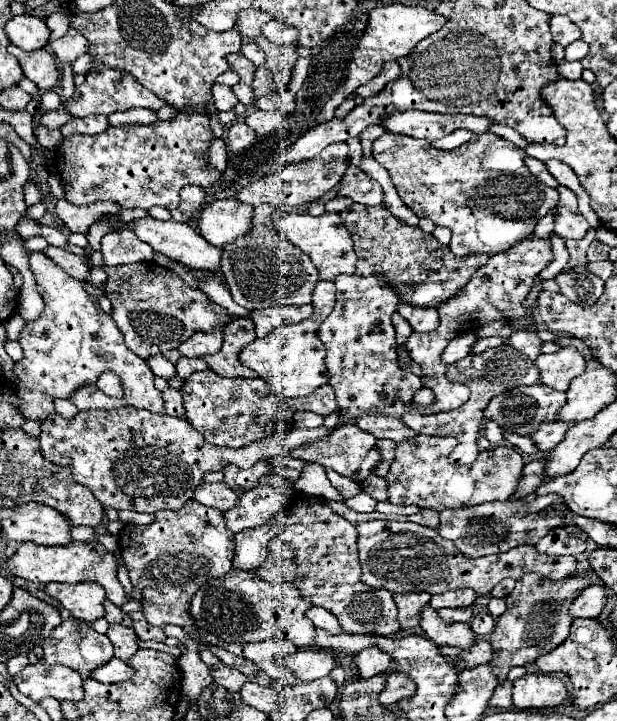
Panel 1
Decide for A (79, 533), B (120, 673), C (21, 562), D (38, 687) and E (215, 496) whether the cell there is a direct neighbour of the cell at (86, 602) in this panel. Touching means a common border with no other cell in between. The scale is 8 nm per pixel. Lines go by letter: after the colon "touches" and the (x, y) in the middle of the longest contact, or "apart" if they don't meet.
A: apart
B: apart
C: touches (81, 582)
D: apart
E: apart

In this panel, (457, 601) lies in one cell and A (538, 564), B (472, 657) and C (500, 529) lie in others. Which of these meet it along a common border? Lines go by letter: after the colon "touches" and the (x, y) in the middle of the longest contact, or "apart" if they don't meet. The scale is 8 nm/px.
A: touches (457, 589)
B: apart
C: apart

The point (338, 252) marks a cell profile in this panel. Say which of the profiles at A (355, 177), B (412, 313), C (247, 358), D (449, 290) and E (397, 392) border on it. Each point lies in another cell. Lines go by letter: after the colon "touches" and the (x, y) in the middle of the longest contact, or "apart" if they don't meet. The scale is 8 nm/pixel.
A: apart
B: apart
C: touches (327, 280)
D: touches (352, 241)
E: touches (342, 274)

